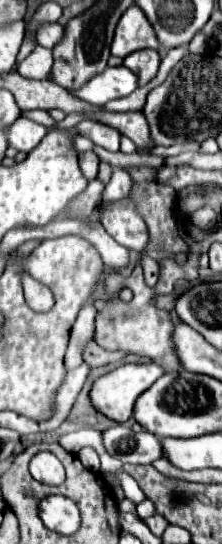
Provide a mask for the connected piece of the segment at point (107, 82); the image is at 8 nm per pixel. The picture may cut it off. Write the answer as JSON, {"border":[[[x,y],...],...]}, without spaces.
{"border":[[[107,67],[101,75],[93,77],[81,89],[69,90],[72,95],[91,103],[91,105],[105,105],[111,99],[125,97],[139,87],[137,75],[127,67]]]}

